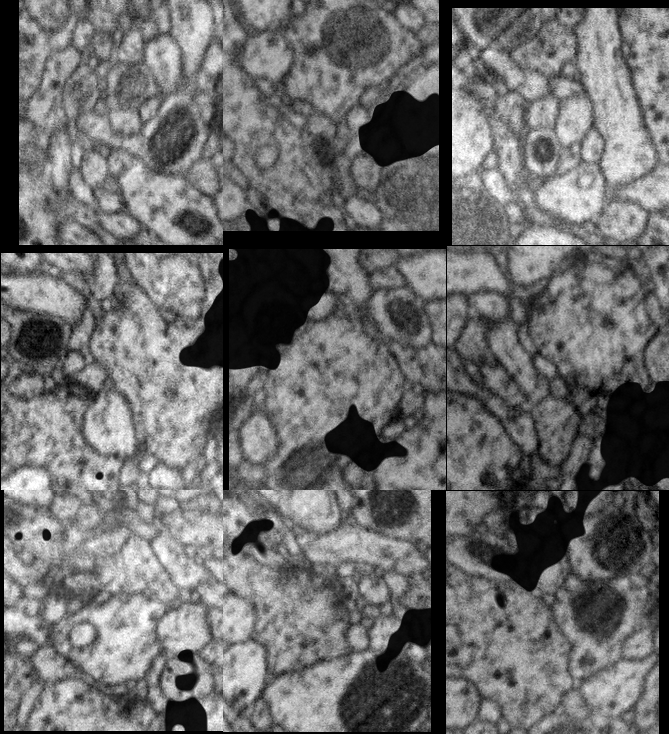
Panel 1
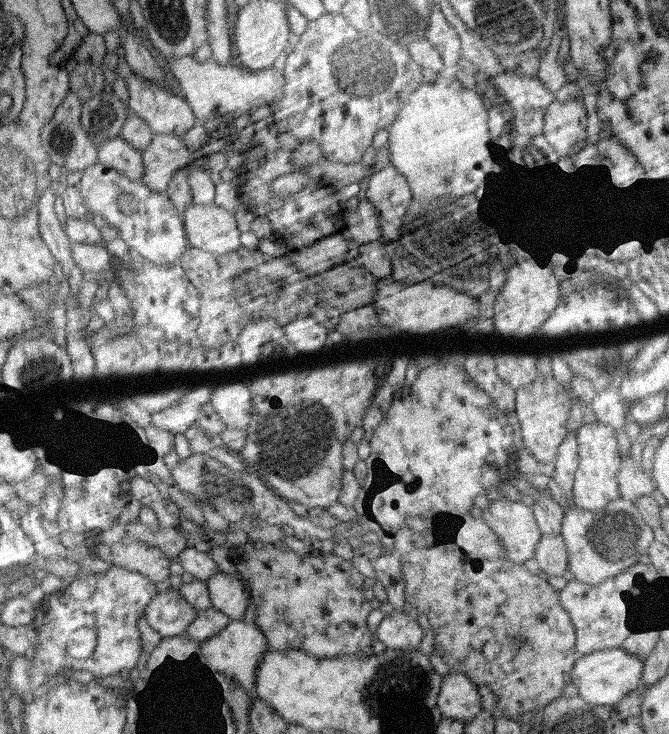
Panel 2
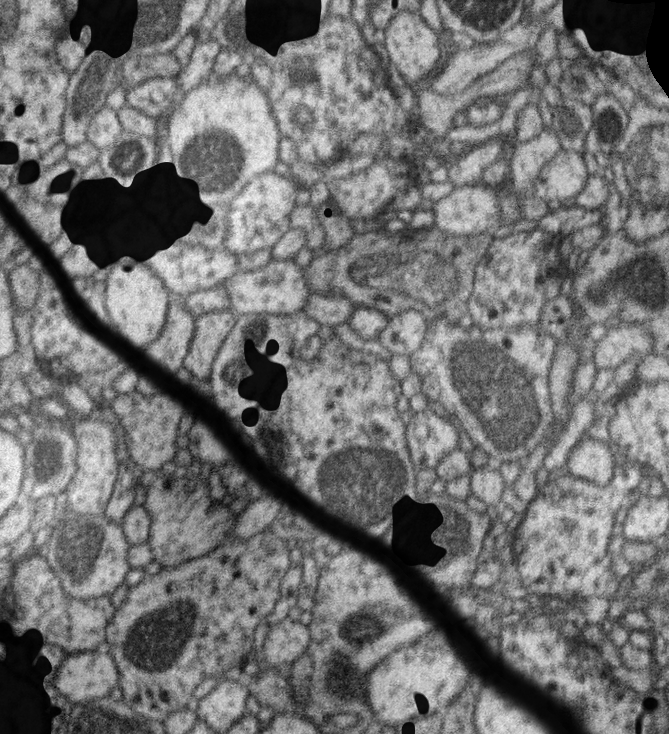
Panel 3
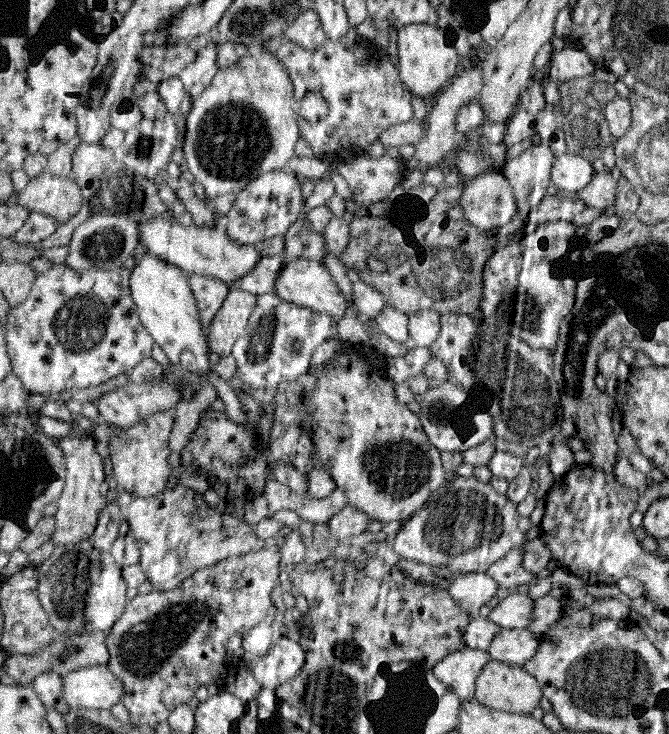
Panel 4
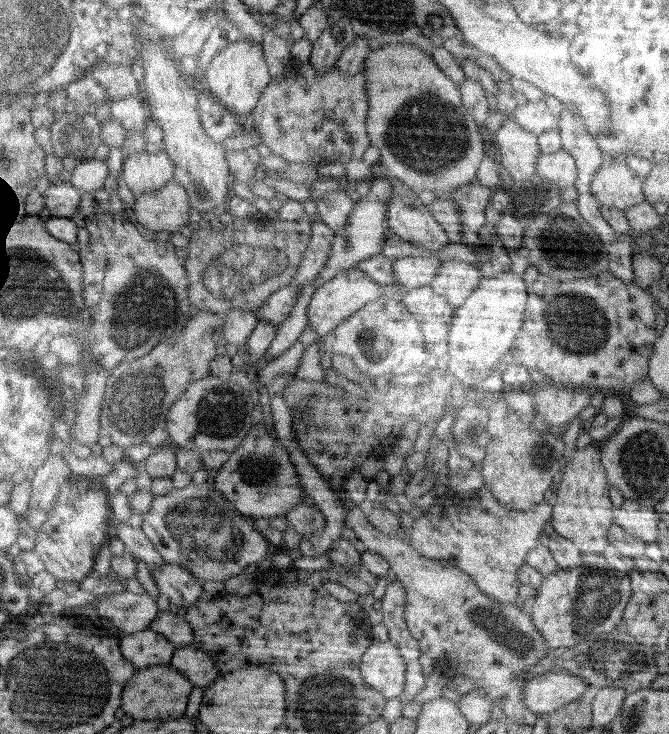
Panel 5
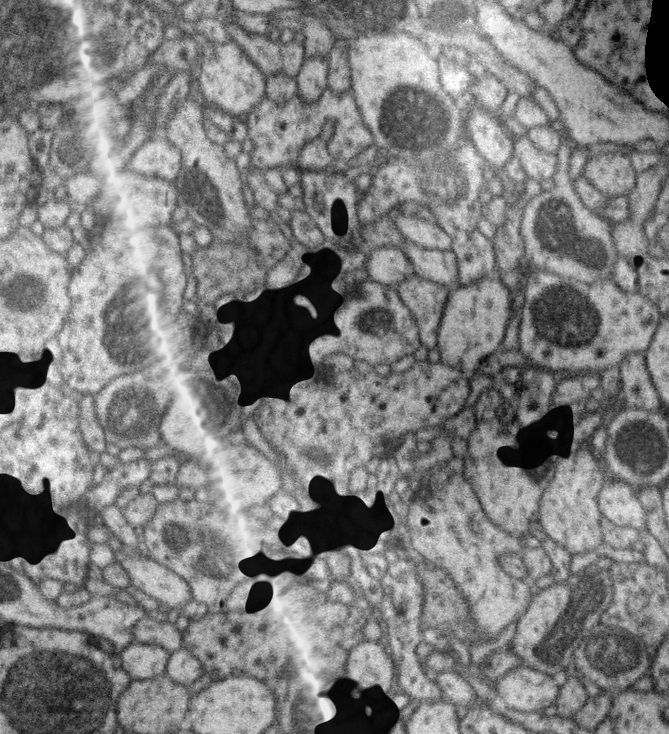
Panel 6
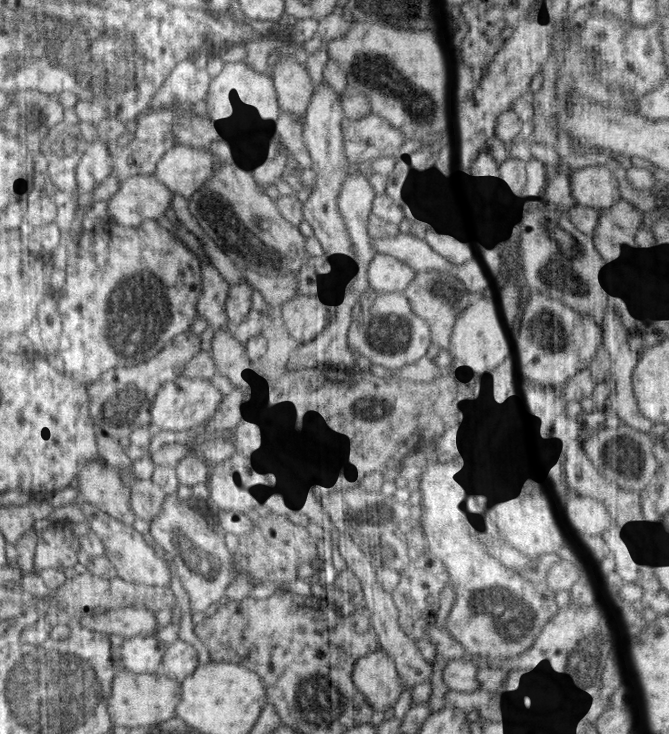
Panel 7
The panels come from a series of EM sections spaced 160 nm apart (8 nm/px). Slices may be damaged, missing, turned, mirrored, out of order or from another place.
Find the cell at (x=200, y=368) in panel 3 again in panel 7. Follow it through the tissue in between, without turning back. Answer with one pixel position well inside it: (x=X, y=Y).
(x=440, y=298)

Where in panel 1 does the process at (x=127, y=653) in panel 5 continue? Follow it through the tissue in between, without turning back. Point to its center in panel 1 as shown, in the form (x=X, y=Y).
(x=186, y=630)

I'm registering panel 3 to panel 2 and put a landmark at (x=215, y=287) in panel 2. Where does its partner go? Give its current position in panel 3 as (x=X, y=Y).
(x=448, y=269)

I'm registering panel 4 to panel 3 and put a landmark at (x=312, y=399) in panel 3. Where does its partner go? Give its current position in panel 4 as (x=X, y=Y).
(x=329, y=381)

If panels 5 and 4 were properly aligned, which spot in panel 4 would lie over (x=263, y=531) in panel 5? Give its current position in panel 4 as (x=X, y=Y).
(x=405, y=531)

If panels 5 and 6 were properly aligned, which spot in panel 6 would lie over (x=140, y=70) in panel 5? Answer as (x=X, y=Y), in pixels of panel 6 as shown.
(x=137, y=62)

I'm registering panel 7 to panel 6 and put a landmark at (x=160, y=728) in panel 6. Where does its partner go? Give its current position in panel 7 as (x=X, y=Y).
(x=161, y=719)

